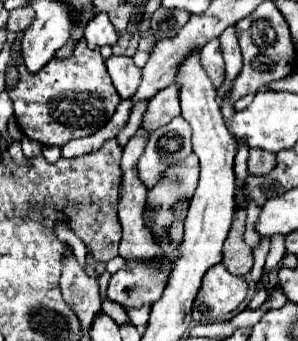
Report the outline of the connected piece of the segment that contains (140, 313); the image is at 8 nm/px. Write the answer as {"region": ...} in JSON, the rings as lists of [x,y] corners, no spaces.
{"region":[[[143,305],[143,307],[133,307],[133,309],[125,307],[125,311],[127,311],[129,319],[137,319],[137,325],[147,325],[147,321],[149,321],[149,311],[151,311],[151,307],[149,307],[149,305]]]}

